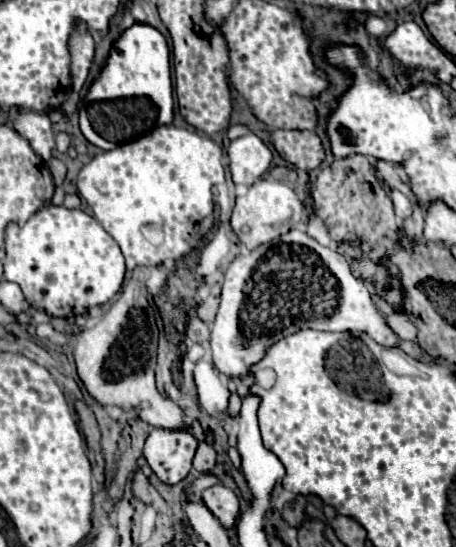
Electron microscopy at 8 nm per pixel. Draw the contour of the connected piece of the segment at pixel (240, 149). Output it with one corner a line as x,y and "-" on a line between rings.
254,133
234,139
226,153
230,159
232,181
236,185
256,183
266,173
266,169
270,167
270,161
272,161
270,149

